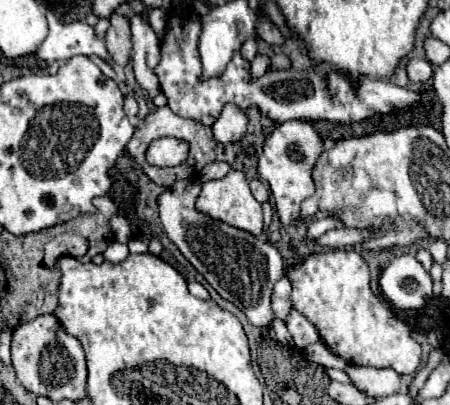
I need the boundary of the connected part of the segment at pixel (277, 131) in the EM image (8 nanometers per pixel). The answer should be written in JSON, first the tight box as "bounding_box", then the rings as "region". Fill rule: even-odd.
{"bounding_box":[258,120,332,226],"region":[[[292,120],[292,122],[284,122],[280,126],[274,128],[272,134],[268,134],[264,138],[264,148],[262,154],[258,156],[258,174],[268,180],[272,194],[274,194],[274,202],[276,202],[276,212],[282,220],[284,226],[298,226],[298,224],[308,224],[308,222],[316,222],[320,218],[328,218],[332,216],[332,212],[328,210],[320,210],[316,212],[312,218],[302,218],[300,214],[300,206],[302,202],[314,194],[314,178],[312,178],[312,170],[314,164],[318,160],[318,156],[324,150],[324,142],[322,138],[316,134],[314,126],[310,122],[300,122],[300,120]],[[290,144],[298,144],[304,152],[304,160],[302,162],[292,162],[288,158],[288,146]]]}

